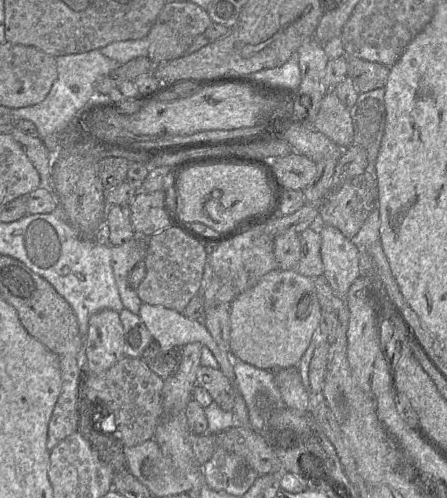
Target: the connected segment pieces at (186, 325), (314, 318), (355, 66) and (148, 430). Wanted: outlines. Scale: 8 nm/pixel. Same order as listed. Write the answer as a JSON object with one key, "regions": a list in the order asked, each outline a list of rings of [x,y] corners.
{"regions":[[[[147,303],[141,304],[138,315],[163,351],[197,342],[207,346],[218,363],[222,362],[222,351],[203,321],[191,320],[182,312]]],[[[294,269],[272,270],[255,285],[238,294],[229,304],[231,352],[238,359],[264,370],[296,367],[310,343],[316,340],[320,316],[321,305],[313,278],[301,275]]],[[[348,58],[348,76],[359,93],[385,88],[390,68],[378,63],[358,58]]],[[[125,356],[106,372],[83,377],[85,395],[89,402],[92,427],[132,447],[153,439],[161,419],[161,392],[164,379],[150,370],[140,358]]]]}

